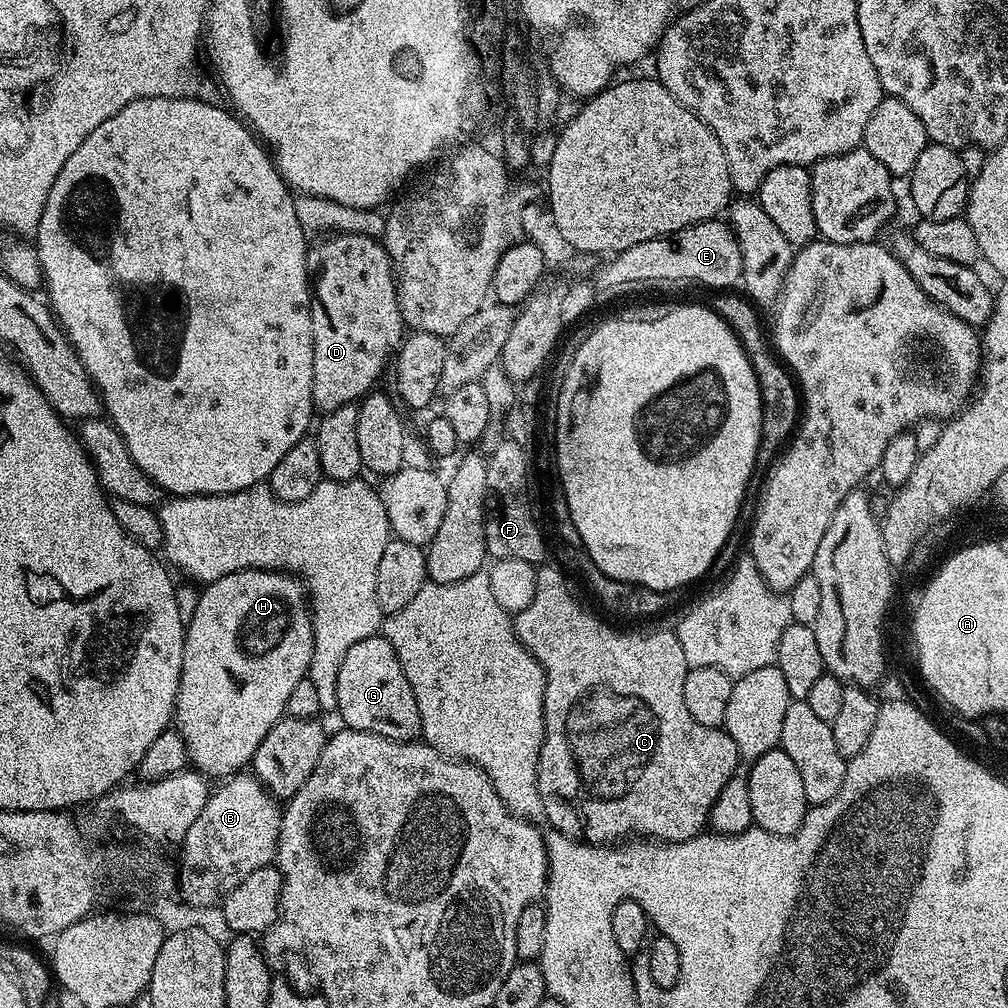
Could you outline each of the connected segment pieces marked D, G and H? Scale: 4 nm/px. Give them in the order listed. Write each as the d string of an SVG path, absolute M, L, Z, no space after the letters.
M334 232L323 237L324 240L320 245L313 247L310 252L310 268L314 273L314 279L310 284L310 291L312 294L312 325L314 326L314 386L312 387L312 406L313 409L317 413L325 414L327 412L332 412L338 410L340 406L346 406L347 404L355 404L361 398L368 395L369 392L373 391L377 387L376 379L379 378L380 375L384 372L384 367L389 367L390 357L399 349L402 341L406 336L406 325L404 323L404 319L402 318L402 314L400 313L400 296L396 293L396 277L394 275L394 269L392 267L392 259L388 257L388 251L384 248L383 243L377 237L374 236L363 236L361 232Z
M382 634L362 638L362 642L357 642L350 647L350 650L346 650L346 658L342 658L342 666L338 671L336 712L344 719L342 724L346 728L378 734L382 738L409 742L415 741L420 736L420 715L414 690L410 690L410 682L406 682L406 674L402 670L394 646L390 646L390 642Z
M244 568L241 572L231 572L222 578L218 578L212 584L203 585L200 597L192 608L192 617L189 615L186 620L186 631L184 634L184 653L182 654L182 678L176 695L176 711L174 713L174 728L183 736L186 742L186 750L191 767L197 772L203 772L209 778L228 778L239 773L243 766L251 765L252 755L262 746L262 738L270 734L272 727L285 715L284 707L286 698L298 682L306 679L310 658L314 654L314 630L313 612L310 607L309 597L306 589L295 575L286 572L277 572L266 568Z

